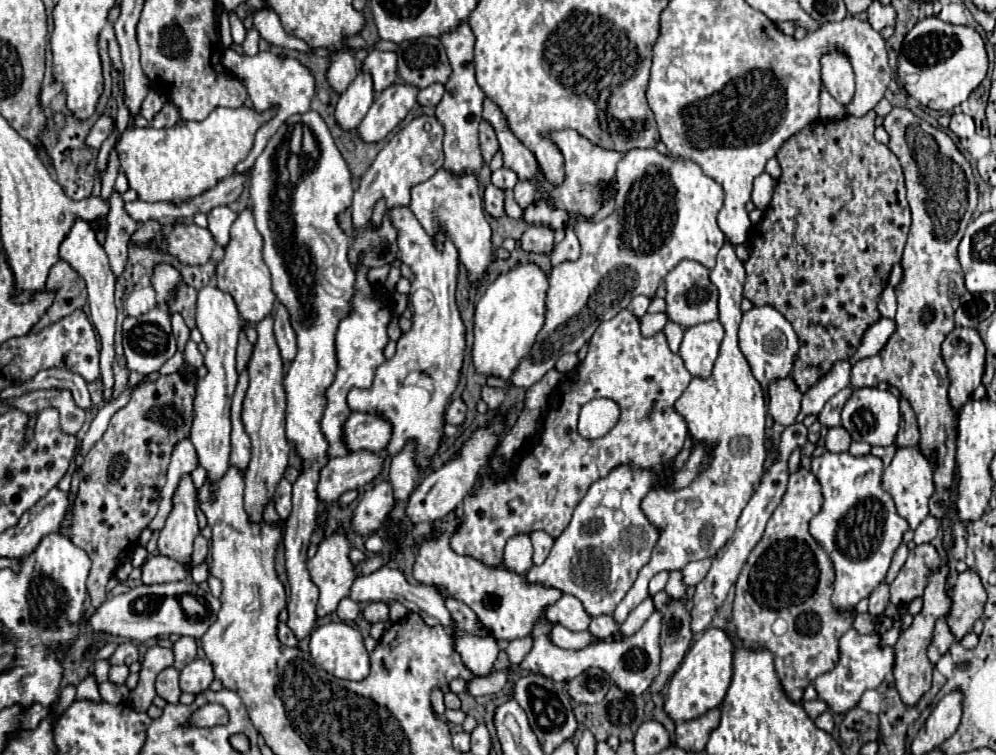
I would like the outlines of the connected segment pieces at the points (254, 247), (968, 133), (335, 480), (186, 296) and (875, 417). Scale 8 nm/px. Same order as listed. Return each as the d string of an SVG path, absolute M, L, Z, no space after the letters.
M247 206L243 212L239 212L237 220L231 228L231 240L225 246L225 258L217 264L217 286L221 290L227 290L237 304L237 310L241 312L243 326L251 322L261 322L275 304L275 294L271 290L271 274L267 264L263 262L263 238L259 230L255 228L255 218L251 206Z
M957 112L951 116L951 122L949 122L949 130L957 134L957 138L971 138L975 134L975 124L973 124L973 118L963 114L963 112Z
M357 450L349 456L329 460L321 470L321 480L317 486L319 498L333 502L343 492L373 482L383 472L383 464L385 460L371 450Z
M185 284L179 288L175 300L171 302L171 312L181 312L189 328L195 328L195 302L197 302L197 290Z
M875 386L855 388L851 398L845 402L841 410L841 424L851 434L853 440L867 442L871 446L891 446L895 444L895 436L899 430L899 400L889 390L879 390Z

